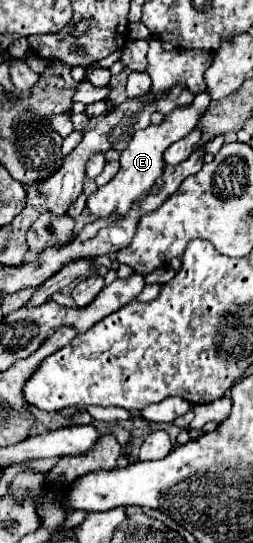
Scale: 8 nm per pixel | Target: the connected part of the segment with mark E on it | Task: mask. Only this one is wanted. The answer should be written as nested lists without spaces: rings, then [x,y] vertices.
[[[207,92],[197,94],[191,106],[173,110],[169,116],[165,116],[163,124],[151,124],[145,130],[135,132],[129,146],[121,152],[121,160],[119,160],[121,170],[119,170],[119,174],[109,184],[101,186],[95,194],[91,194],[87,198],[87,210],[97,218],[129,212],[129,208],[133,208],[133,204],[137,204],[139,198],[145,198],[151,192],[151,188],[155,186],[155,180],[163,174],[163,152],[173,142],[181,140],[183,136],[187,136],[197,126],[201,114],[209,108],[209,104],[211,104],[211,96]]]

